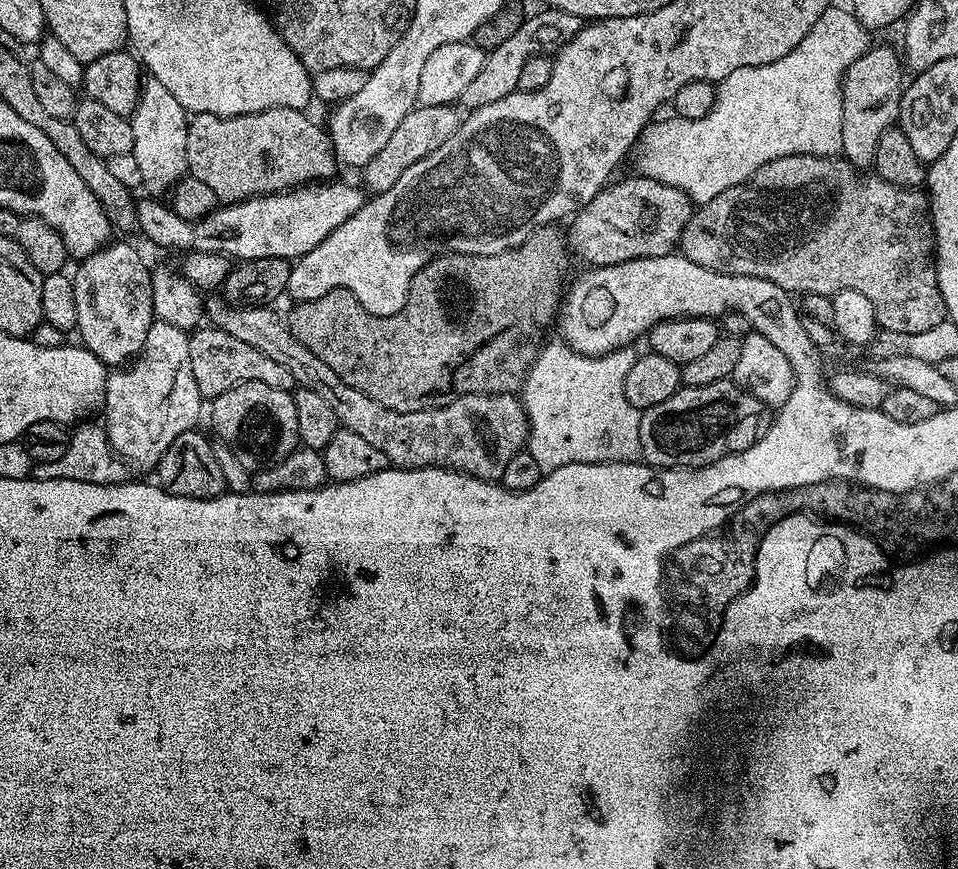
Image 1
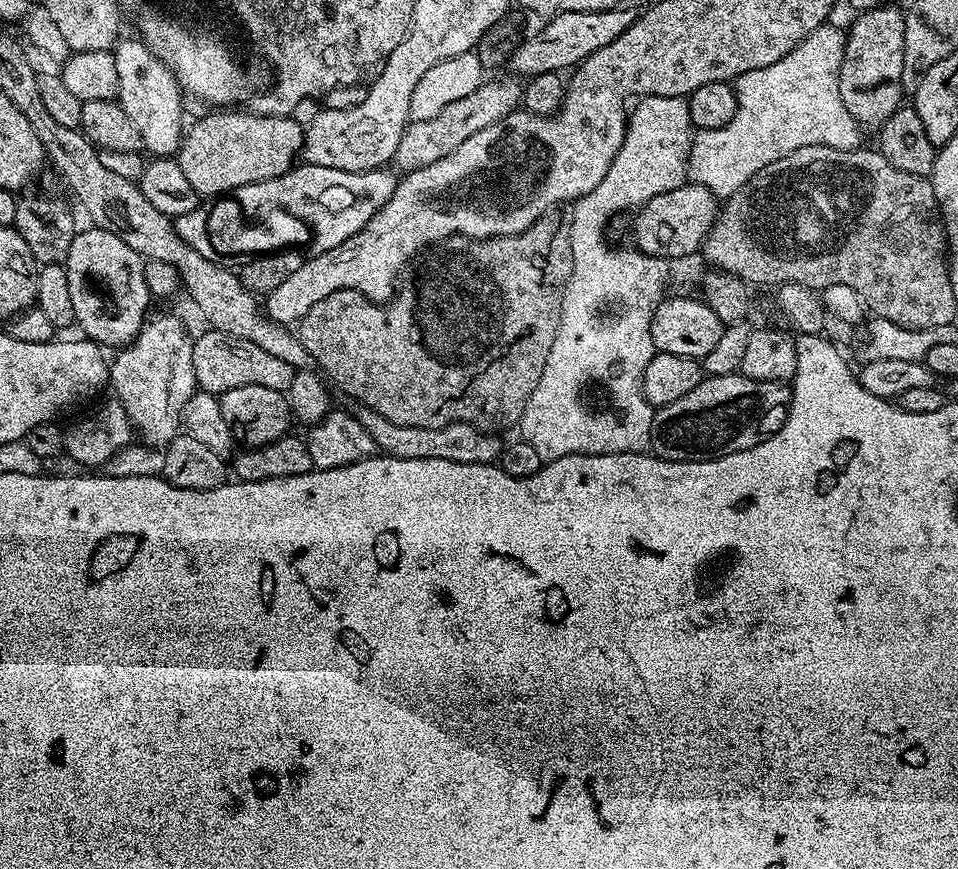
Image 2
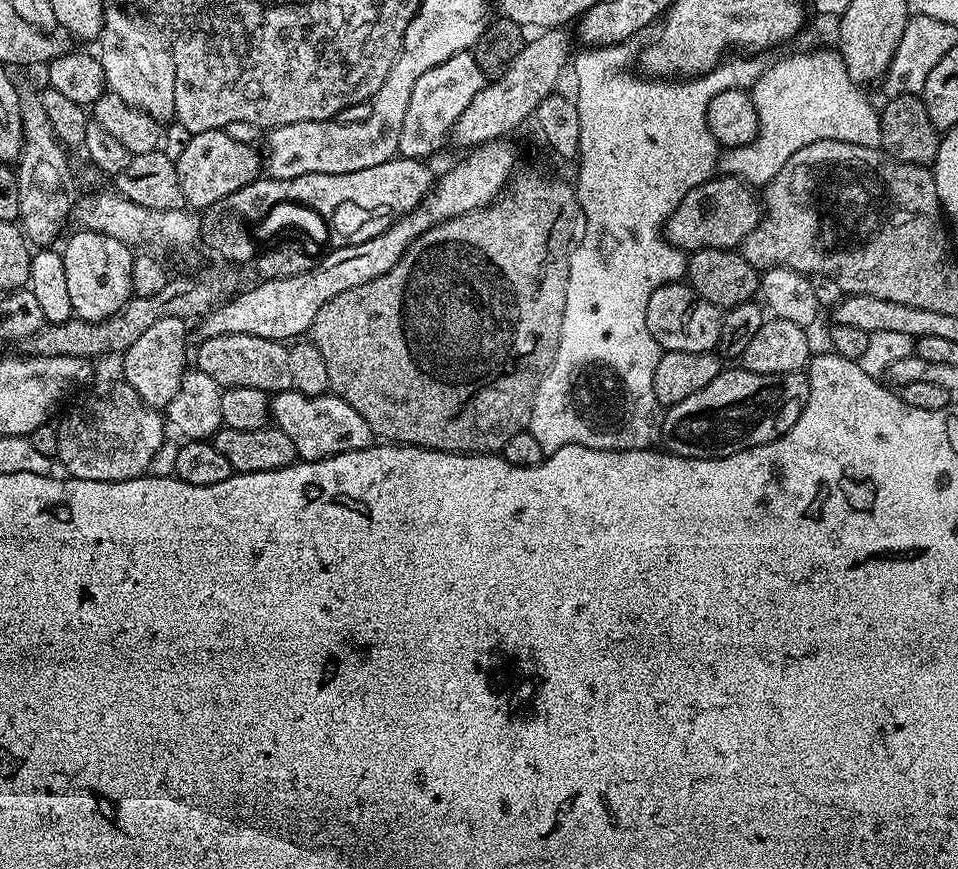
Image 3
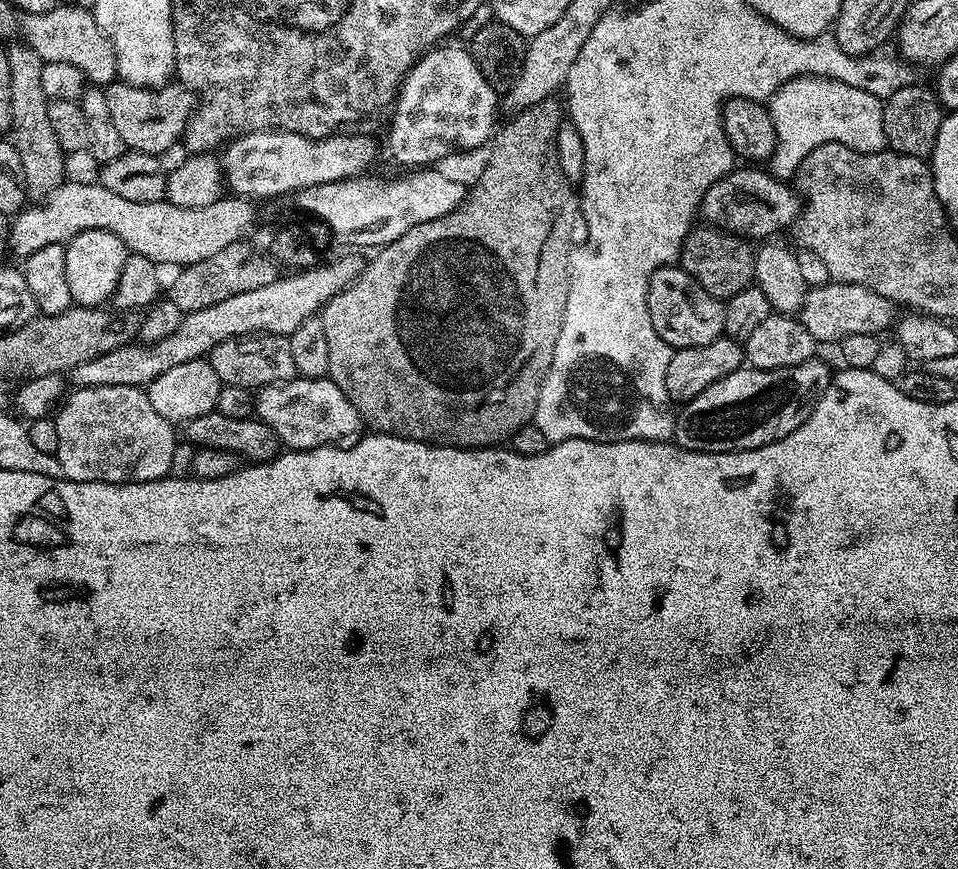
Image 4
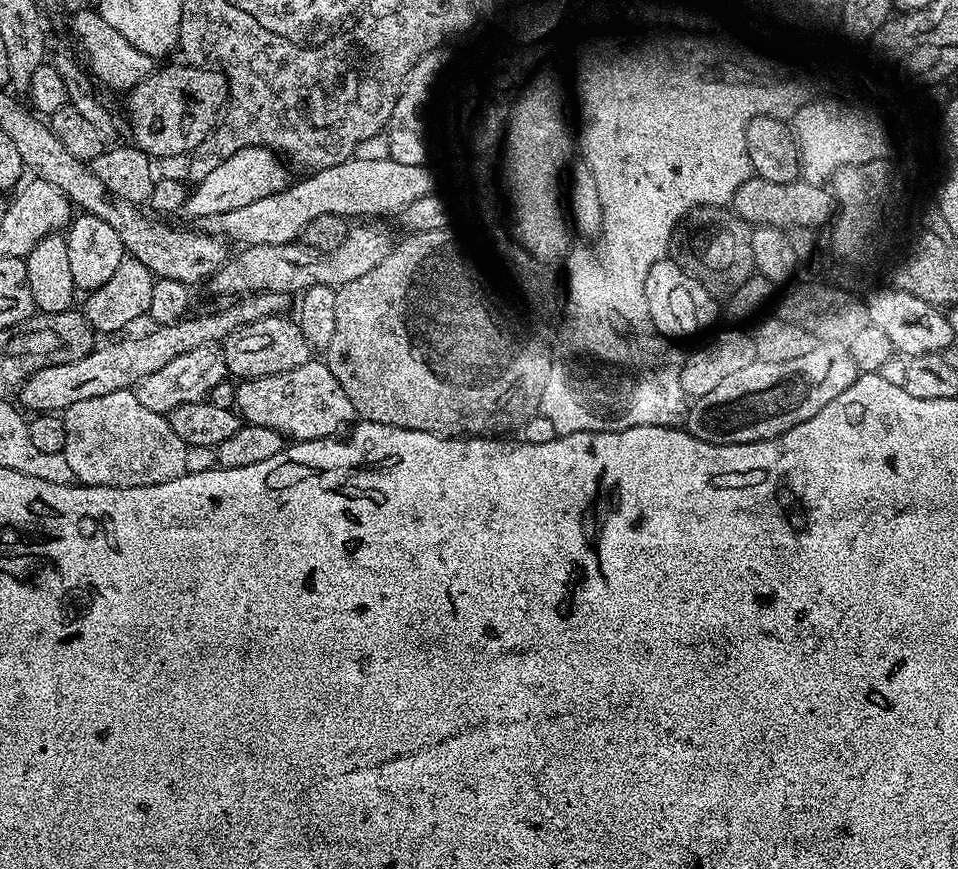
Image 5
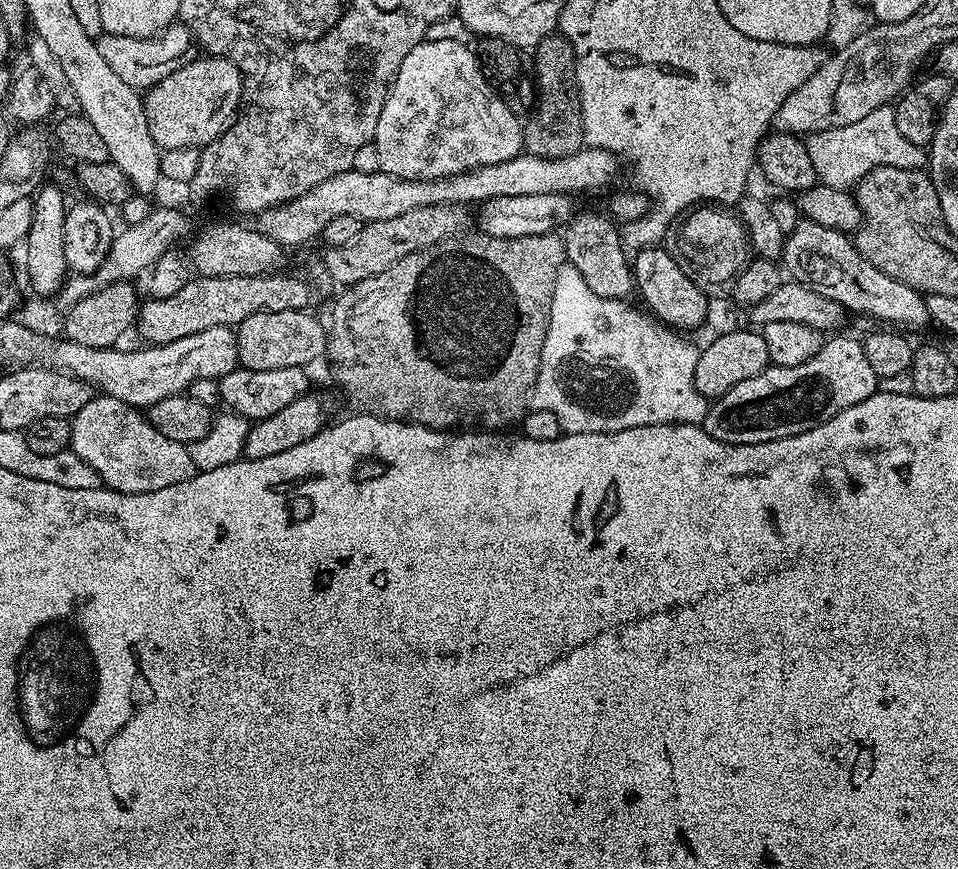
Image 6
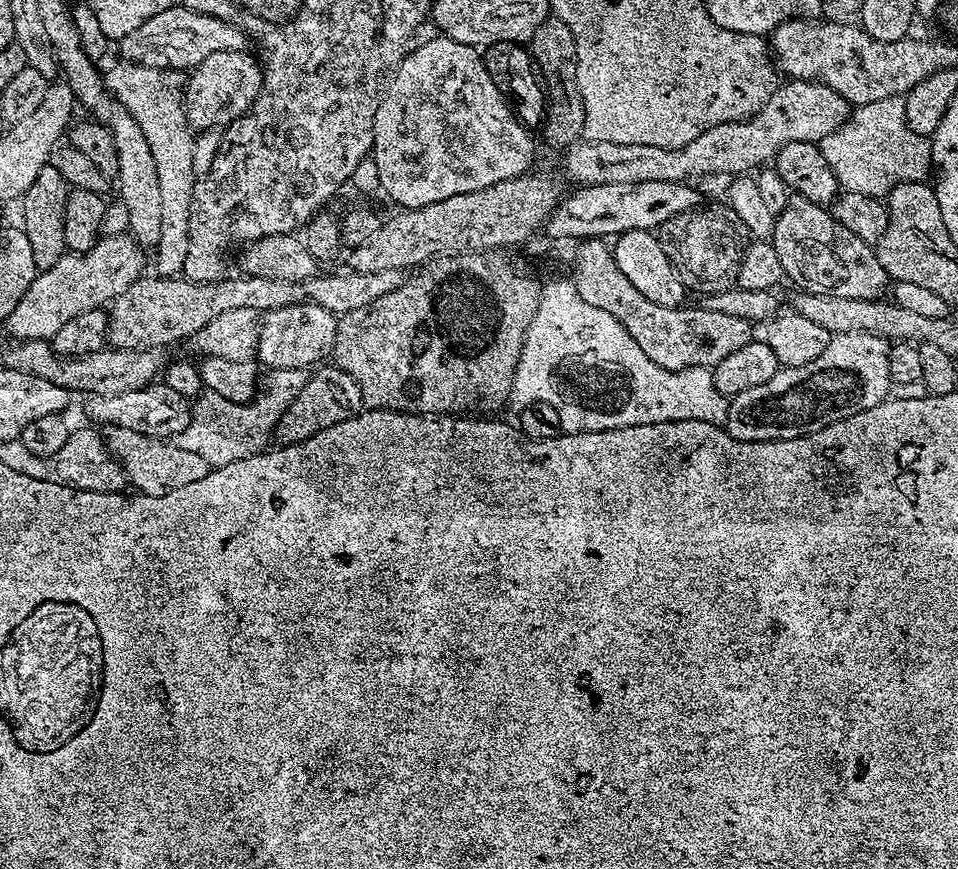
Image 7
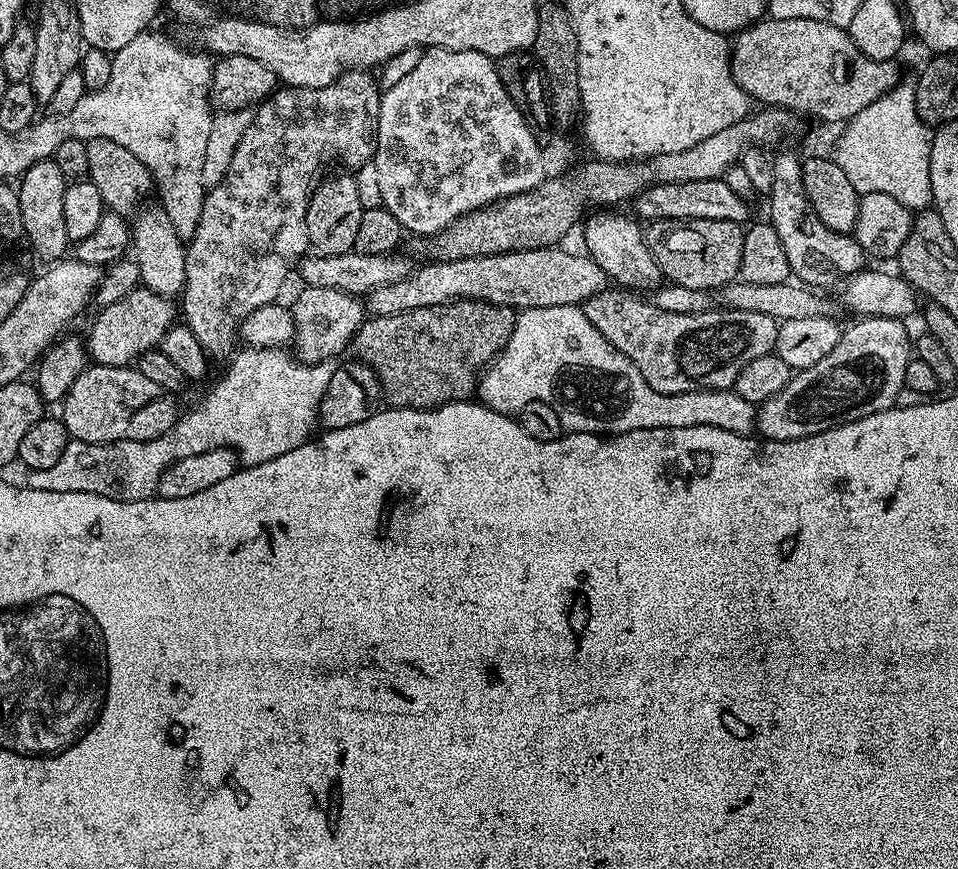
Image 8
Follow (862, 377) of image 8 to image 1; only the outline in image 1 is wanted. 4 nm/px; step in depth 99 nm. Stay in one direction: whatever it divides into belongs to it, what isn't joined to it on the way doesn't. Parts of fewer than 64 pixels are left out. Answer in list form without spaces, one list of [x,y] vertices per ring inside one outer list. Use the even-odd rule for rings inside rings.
[[[731,379],[722,382],[710,382],[710,386],[694,386],[693,388],[681,387],[679,392],[674,393],[666,402],[658,402],[658,406],[650,406],[640,413],[640,455],[643,463],[650,464],[654,468],[705,468],[707,464],[713,464],[722,459],[723,456],[730,456],[734,452],[741,452],[750,447],[758,438],[761,431],[760,415],[766,412],[766,406],[758,398],[754,398],[745,388],[739,388]]]

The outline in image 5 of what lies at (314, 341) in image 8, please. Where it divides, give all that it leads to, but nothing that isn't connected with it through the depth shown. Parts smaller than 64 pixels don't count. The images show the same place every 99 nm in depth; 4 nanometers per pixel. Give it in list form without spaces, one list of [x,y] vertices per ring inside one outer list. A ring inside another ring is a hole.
[[[284,314],[267,316],[258,322],[235,328],[222,342],[222,351],[229,377],[237,381],[282,374],[286,370],[294,370],[294,366],[302,366],[314,356],[314,349],[307,344],[295,319]]]

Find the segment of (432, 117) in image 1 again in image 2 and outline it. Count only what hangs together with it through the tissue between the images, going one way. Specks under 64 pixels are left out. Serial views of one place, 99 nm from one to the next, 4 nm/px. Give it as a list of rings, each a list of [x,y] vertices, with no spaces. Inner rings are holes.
[[[511,79],[500,80],[497,84],[480,84],[478,90],[466,94],[466,98],[458,98],[458,102],[450,102],[450,106],[434,114],[434,118],[411,121],[404,129],[402,142],[398,142],[398,150],[394,150],[391,158],[395,171],[407,174],[422,170],[422,166],[430,166],[430,162],[438,162],[438,158],[454,154],[454,150],[458,150],[466,138],[478,134],[478,130],[486,130],[486,126],[494,126],[494,122],[505,120],[510,113],[517,111],[522,104],[522,84],[519,79]]]

